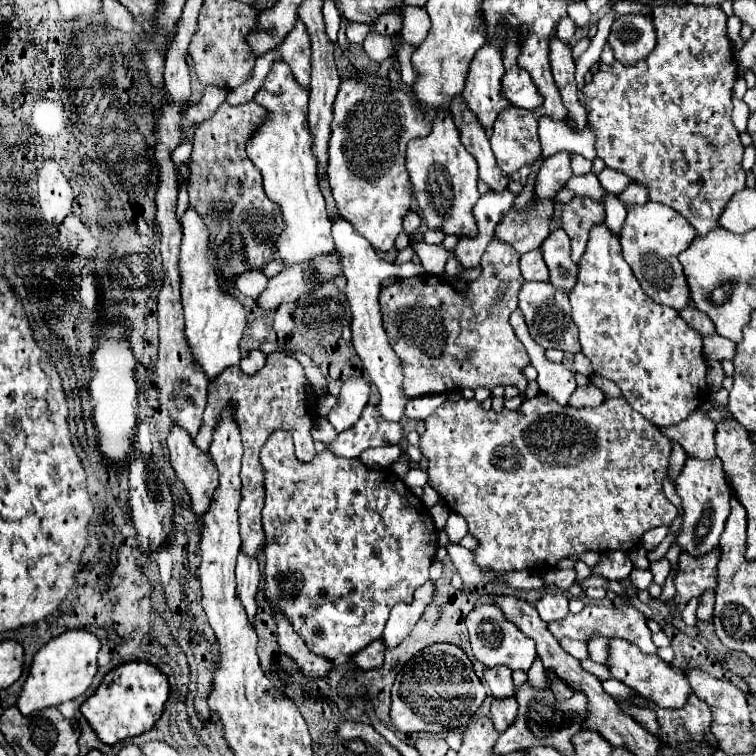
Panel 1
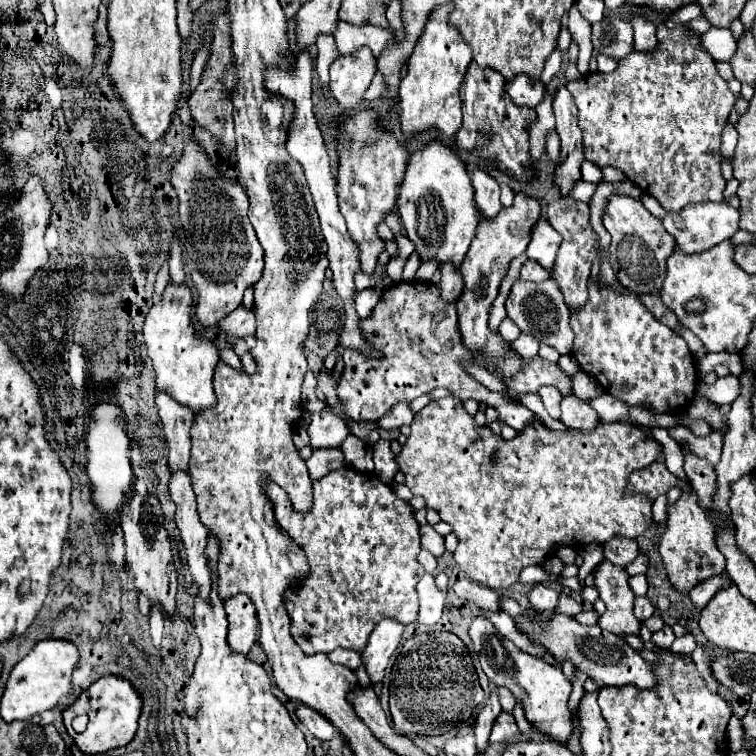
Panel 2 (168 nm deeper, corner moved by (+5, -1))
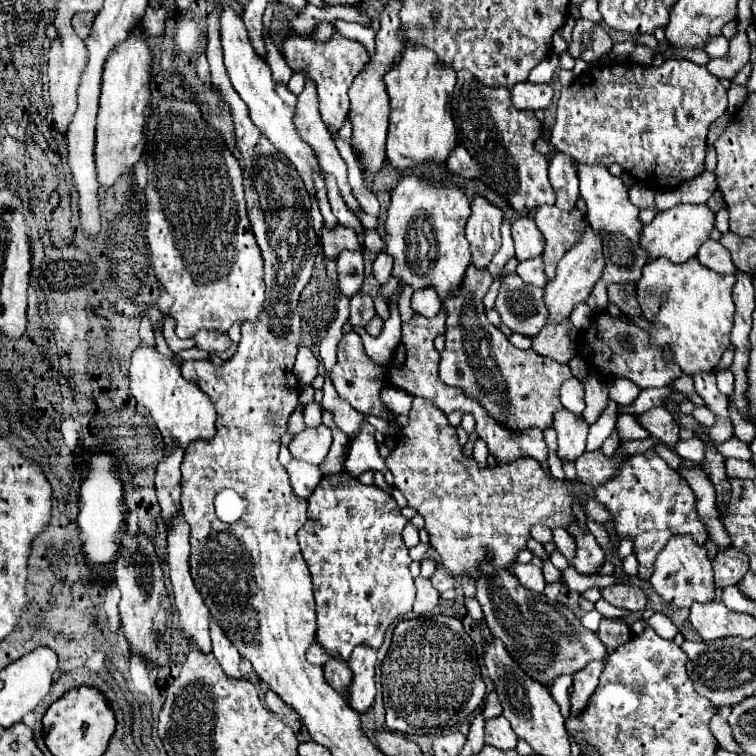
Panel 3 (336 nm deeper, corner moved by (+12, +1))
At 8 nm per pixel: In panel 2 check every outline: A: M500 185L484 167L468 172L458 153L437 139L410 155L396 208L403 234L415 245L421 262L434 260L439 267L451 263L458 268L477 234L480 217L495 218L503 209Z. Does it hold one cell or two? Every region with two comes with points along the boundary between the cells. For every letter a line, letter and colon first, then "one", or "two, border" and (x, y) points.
A: two, border (469, 172), (474, 204), (480, 216)

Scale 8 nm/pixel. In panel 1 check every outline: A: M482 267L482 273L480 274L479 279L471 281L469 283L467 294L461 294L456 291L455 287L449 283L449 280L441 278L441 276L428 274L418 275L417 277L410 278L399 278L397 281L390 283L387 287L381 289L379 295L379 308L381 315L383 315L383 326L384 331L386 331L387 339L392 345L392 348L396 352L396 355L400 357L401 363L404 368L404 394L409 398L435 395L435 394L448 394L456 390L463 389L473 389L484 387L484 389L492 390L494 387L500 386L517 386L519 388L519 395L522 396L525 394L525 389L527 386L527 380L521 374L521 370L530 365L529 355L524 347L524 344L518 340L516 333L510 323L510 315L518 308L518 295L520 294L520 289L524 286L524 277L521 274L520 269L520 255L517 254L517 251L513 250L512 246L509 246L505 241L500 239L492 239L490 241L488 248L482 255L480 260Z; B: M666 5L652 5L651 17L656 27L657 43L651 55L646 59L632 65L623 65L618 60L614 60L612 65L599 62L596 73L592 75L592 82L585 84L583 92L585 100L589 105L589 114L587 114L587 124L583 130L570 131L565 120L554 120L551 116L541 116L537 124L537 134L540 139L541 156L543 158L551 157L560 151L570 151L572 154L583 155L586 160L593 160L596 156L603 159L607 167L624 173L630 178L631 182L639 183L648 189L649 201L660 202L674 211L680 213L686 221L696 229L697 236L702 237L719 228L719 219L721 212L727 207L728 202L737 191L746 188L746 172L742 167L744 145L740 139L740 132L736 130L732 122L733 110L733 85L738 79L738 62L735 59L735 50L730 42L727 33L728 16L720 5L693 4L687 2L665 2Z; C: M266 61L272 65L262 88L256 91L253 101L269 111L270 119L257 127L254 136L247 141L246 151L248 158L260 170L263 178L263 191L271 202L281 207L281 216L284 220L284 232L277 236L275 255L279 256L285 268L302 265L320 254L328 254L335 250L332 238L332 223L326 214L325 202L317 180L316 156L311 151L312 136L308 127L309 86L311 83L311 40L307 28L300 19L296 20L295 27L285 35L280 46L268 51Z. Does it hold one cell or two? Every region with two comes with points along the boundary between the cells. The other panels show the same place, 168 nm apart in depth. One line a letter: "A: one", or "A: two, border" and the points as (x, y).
A: one
B: two, border (588, 123), (595, 135), (597, 155)
C: two, border (271, 64), (277, 60), (283, 61), (289, 67), (293, 77), (308, 89)

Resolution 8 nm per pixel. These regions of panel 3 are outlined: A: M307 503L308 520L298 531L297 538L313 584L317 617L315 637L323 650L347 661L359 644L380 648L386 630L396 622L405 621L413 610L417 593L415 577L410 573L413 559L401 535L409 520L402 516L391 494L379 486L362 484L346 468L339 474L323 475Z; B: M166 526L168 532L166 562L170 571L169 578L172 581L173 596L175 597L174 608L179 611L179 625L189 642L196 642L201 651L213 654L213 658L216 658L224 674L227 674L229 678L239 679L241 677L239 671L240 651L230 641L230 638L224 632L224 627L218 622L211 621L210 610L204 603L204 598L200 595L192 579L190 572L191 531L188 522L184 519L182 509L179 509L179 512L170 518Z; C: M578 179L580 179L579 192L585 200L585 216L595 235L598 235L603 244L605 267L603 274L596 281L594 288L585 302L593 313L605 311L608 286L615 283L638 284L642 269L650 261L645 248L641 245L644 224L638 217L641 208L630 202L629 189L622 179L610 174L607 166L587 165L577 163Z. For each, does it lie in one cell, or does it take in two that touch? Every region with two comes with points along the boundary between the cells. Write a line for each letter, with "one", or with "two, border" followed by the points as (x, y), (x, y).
A: one
B: two, border (210, 620), (210, 637), (211, 653)
C: one

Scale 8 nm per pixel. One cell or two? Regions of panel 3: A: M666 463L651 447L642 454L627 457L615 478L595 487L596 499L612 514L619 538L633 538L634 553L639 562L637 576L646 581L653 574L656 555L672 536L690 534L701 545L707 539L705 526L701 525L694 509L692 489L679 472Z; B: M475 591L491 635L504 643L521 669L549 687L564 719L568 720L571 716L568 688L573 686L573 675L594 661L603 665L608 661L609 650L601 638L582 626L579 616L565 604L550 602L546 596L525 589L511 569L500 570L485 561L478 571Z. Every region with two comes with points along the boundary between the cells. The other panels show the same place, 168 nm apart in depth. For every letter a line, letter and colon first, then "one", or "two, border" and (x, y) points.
A: one
B: two, border (572, 675), (561, 673), (551, 682), (549, 687)

